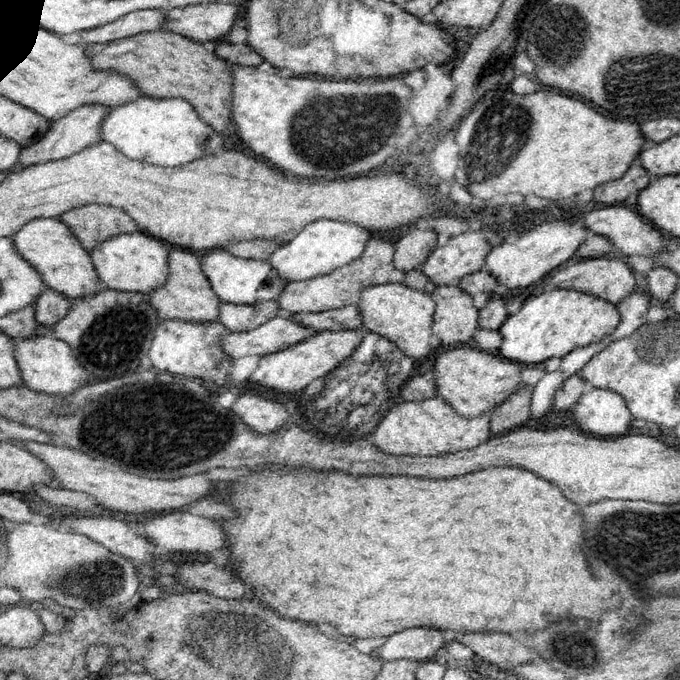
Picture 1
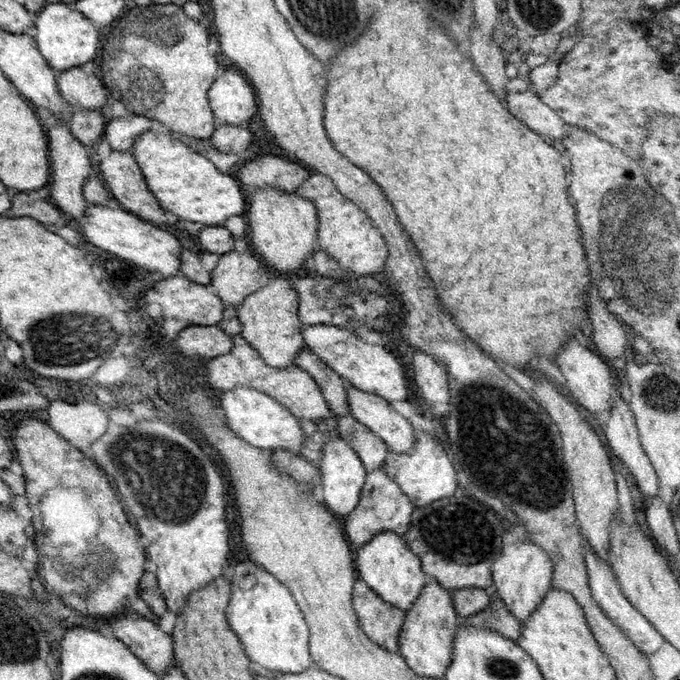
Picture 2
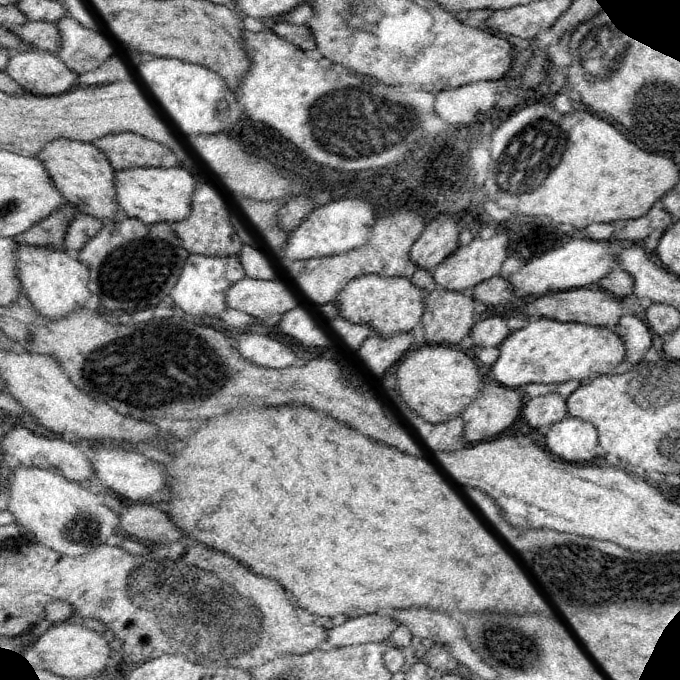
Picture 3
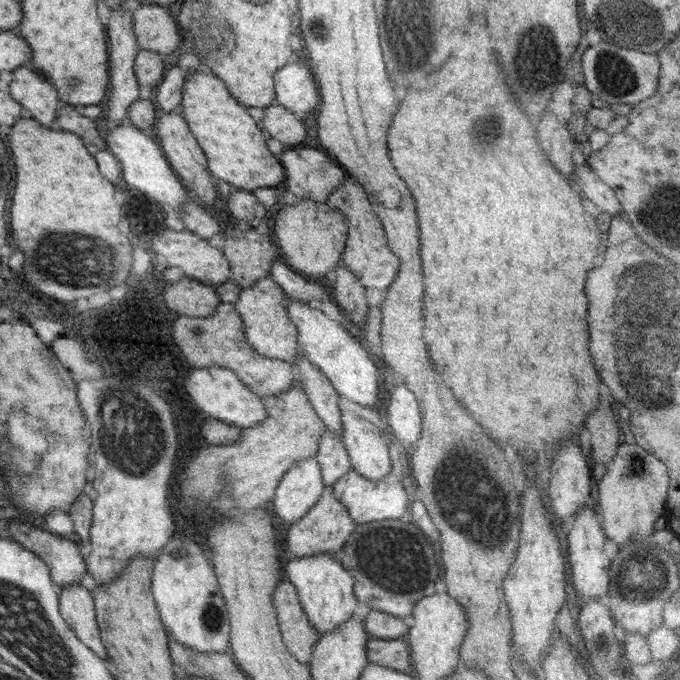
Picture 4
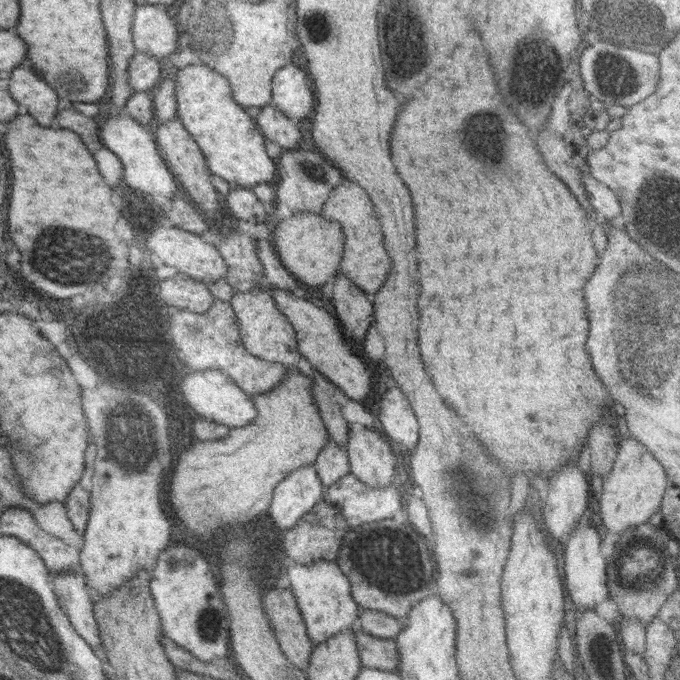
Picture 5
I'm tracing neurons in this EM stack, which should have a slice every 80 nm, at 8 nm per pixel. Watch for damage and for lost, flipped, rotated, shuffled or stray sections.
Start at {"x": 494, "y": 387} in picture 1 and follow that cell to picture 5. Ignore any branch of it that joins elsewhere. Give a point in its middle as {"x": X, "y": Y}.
{"x": 310, "y": 247}

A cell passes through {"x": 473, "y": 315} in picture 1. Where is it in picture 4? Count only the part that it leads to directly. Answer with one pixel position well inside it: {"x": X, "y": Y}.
{"x": 251, "y": 256}

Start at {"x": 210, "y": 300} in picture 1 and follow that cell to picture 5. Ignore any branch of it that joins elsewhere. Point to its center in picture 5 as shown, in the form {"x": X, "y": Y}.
{"x": 319, "y": 536}

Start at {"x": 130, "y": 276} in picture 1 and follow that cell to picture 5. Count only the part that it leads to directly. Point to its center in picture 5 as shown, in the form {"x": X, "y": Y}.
{"x": 323, "y": 593}

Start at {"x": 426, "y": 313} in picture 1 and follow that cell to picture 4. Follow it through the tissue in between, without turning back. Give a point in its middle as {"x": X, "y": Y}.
{"x": 268, "y": 329}

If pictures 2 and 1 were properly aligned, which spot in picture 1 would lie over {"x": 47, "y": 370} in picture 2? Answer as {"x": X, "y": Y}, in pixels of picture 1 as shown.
{"x": 490, "y": 99}

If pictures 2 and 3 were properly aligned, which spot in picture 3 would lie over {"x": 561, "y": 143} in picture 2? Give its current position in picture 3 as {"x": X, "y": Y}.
{"x": 329, "y": 630}

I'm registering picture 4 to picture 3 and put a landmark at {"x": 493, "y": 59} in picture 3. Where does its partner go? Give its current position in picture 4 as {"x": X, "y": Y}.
{"x": 14, "y": 343}

